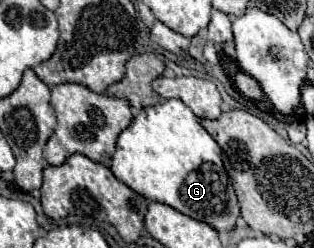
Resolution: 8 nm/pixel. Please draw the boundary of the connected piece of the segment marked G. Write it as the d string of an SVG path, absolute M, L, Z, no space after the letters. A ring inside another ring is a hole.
M170 98L158 106L140 110L140 114L134 116L132 124L120 132L110 170L120 182L130 186L134 192L142 194L144 198L168 204L168 206L176 208L178 212L182 212L190 218L202 220L202 222L214 226L218 232L222 232L222 230L230 230L234 226L236 218L240 216L240 208L238 208L236 194L228 180L220 154L222 154L220 146L202 128L200 118L194 116L194 112L182 100Z

